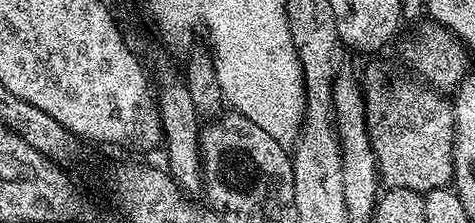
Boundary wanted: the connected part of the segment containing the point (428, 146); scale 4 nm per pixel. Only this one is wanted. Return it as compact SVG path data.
M373 62L360 79L365 95L365 123L373 140L380 181L390 190L407 188L420 194L428 190L444 190L453 181L453 136L457 129L453 103L442 91L412 73L388 74L381 62Z

